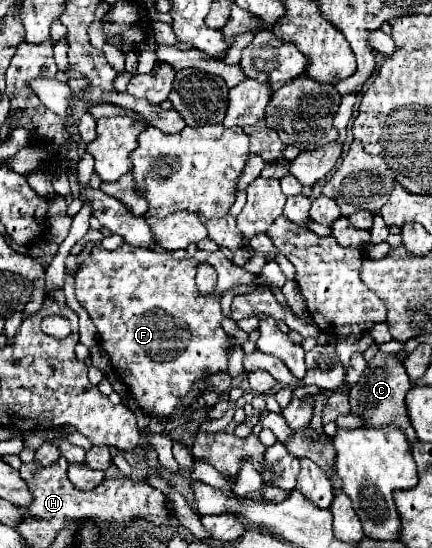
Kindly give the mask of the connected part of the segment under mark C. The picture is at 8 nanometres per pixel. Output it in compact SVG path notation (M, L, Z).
M378 351L370 361L366 371L362 373L360 381L350 389L350 405L352 405L352 413L362 415L366 419L366 427L382 427L382 425L398 425L410 439L410 443L416 443L416 433L412 429L412 423L408 419L406 413L406 405L404 405L404 397L408 393L408 389L412 387L412 381L406 375L404 369L404 361L394 355L394 353L384 353Z

